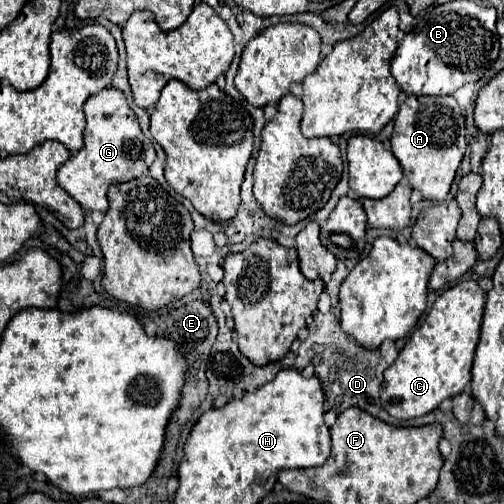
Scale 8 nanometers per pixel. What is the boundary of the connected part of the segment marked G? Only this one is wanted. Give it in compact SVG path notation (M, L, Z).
M108 87L92 95L84 103L84 113L86 113L84 147L58 169L58 185L70 197L74 197L86 211L106 213L108 187L112 183L132 181L144 175L150 163L156 159L156 151L152 147L152 141L142 133L138 117L128 107L126 97L120 89Z

